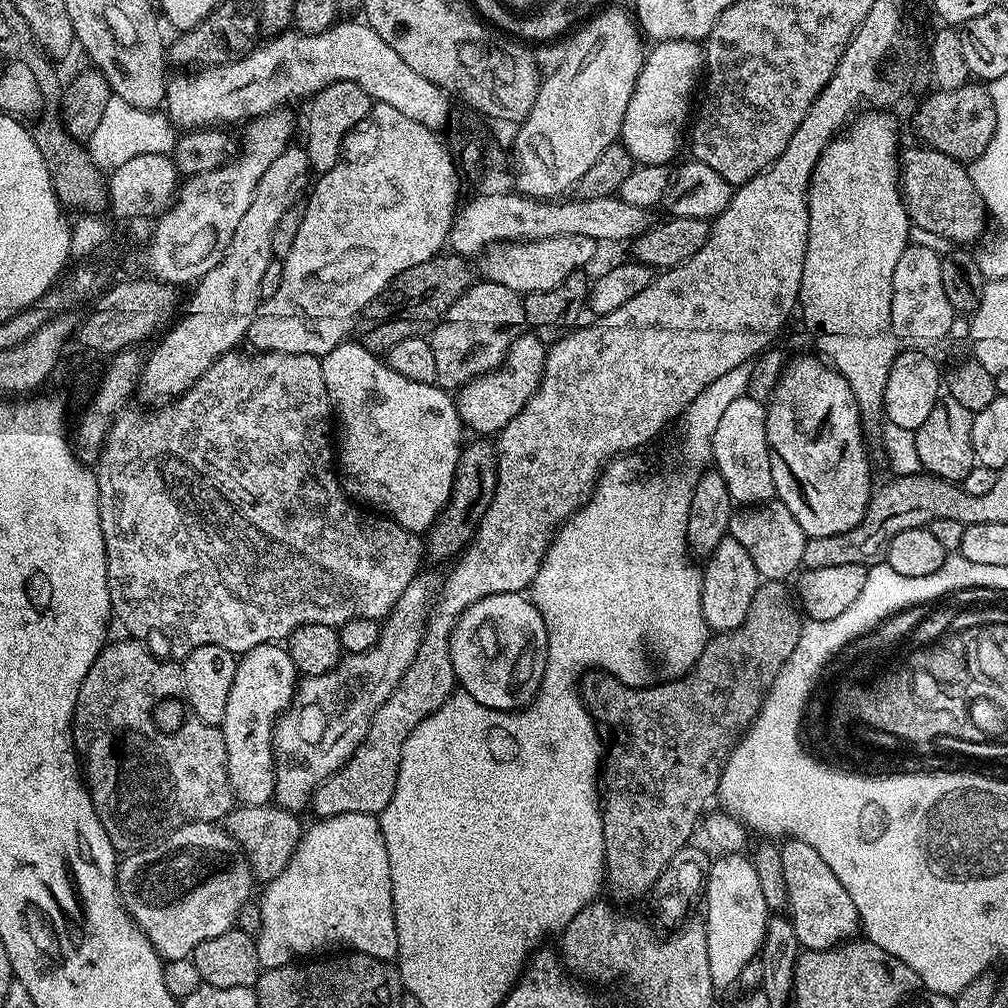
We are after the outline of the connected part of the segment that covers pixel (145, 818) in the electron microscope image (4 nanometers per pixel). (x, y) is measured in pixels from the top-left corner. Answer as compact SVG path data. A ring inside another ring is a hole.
M113 639L111 642L105 643L104 649L98 654L98 658L94 658L94 662L78 690L76 713L72 715L72 743L76 745L79 759L82 761L82 776L86 781L88 792L92 795L94 810L117 853L127 854L141 852L143 848L148 848L152 844L158 843L159 840L165 840L174 830L187 824L197 824L198 822L211 824L223 821L234 807L234 797L226 770L224 734L217 725L202 722L202 718L198 718L198 714L194 714L188 707L188 702L184 699L184 674L181 665L179 663L167 664L166 661L159 660L154 653L147 652L140 645L143 643L137 642L135 639L123 639L116 641Z

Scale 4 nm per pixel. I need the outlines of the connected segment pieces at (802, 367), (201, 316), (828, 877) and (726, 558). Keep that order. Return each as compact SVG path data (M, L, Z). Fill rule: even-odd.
M811 355L796 356L793 360L791 357L785 363L778 386L772 391L772 398L766 404L766 442L770 450L770 474L774 474L775 499L784 504L786 510L790 510L790 514L794 514L794 522L798 522L798 526L802 526L805 537L842 534L846 530L858 526L858 522L862 522L862 518L866 514L868 501L872 499L874 491L872 468L868 465L868 448L864 445L866 429L864 421L860 418L858 402L854 402L854 390L850 390L850 382L846 382L846 378L842 378L842 374L838 374L831 364L825 362L819 355Z
M289 146L270 164L270 170L262 174L262 182L258 182L254 199L246 214L242 214L242 222L238 222L238 230L234 230L234 238L222 262L218 262L210 274L196 281L191 289L192 301L188 304L188 313L184 317L181 315L159 337L160 345L152 353L147 353L138 385L138 396L148 403L145 405L163 406L175 401L176 397L190 390L190 386L194 386L202 374L206 374L210 365L233 351L239 345L236 343L247 337L250 322L260 309L262 274L266 274L266 266L270 266L274 258L274 226L278 226L286 210L297 207L299 200L296 199L300 195L301 199L309 187L308 156L303 147L296 147Z
M785 839L779 849L788 895L786 916L792 921L801 949L817 952L853 939L861 931L860 915L854 910L850 894L846 894L846 886L834 878L834 870L830 870L821 856L801 840Z
M729 535L724 536L722 542L718 542L705 564L708 565L703 565L700 581L700 609L713 633L729 632L746 618L750 602L754 602L754 594L760 587L762 578L754 562L750 562L750 554L746 554L741 544Z

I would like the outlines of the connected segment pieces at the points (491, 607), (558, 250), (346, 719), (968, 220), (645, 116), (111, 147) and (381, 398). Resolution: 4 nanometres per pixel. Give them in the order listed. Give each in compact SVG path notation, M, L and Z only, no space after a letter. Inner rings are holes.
M507 592L506 594L490 594L486 598L478 598L478 602L470 605L460 617L456 619L454 630L450 634L450 666L454 666L454 674L456 675L457 685L466 693L470 694L470 698L474 698L474 702L482 702L482 706L493 708L494 710L502 710L503 712L511 712L528 707L534 697L536 691L540 688L540 683L544 677L544 664L548 661L548 631L544 625L544 619L539 610L534 607L531 599L524 592Z
M566 234L541 240L517 240L511 244L494 244L480 253L478 272L490 282L510 286L510 290L527 294L530 292L549 292L554 290L570 274L587 269L587 264L596 256L597 241L582 238L582 234Z
M427 570L421 571L402 590L402 598L388 611L386 619L380 625L378 642L370 650L362 654L341 655L338 663L326 674L303 677L296 685L296 692L288 704L286 711L281 712L272 725L272 753L276 759L276 795L275 803L297 814L309 807L313 794L320 784L324 784L338 769L358 750L358 746L366 738L372 725L374 714L394 694L402 674L414 662L414 654L418 654L418 646L422 642L424 627L428 621L428 609L434 597L440 591L441 577Z
M927 146L919 147L905 147L899 153L900 197L904 200L909 221L915 227L936 235L941 242L979 241L985 235L986 213L978 190L974 190L971 171L961 161L938 150Z
M661 40L653 48L656 49L653 52L651 49L644 57L630 106L626 106L620 140L637 165L668 166L680 148L680 139L683 136L685 139L690 124L688 103L692 100L692 91L695 88L697 91L698 81L705 71L704 50L695 40Z
M112 96L106 102L106 111L98 121L94 134L86 142L92 155L92 161L102 170L113 170L142 154L171 153L178 139L178 129L163 111L147 112L138 106L130 106L130 102L122 102L122 98Z
M345 342L334 346L334 350L330 350L322 357L320 365L322 366L322 378L326 378L328 401L331 402L335 419L338 421L338 475L342 481L345 493L353 501L359 502L361 505L383 514L389 520L393 520L398 526L402 526L407 530L407 532L413 534L427 533L451 495L451 486L455 478L455 468L458 466L462 449L462 441L460 442L462 425L460 415L456 413L455 399L445 389L436 384L410 382L410 378L402 378L402 374L395 372L377 353L366 350L359 342Z

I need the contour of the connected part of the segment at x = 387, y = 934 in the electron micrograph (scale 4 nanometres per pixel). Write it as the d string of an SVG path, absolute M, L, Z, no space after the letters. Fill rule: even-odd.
M338 814L320 818L315 821L317 824L312 829L305 831L300 837L298 846L286 862L286 870L278 874L278 878L267 881L263 885L264 893L258 896L258 903L261 908L262 928L261 934L256 938L258 946L258 958L260 959L261 969L277 968L283 964L291 964L301 958L312 958L317 954L324 954L327 948L332 950L347 950L348 952L361 952L367 956L373 956L379 960L389 962L396 960L398 954L398 930L394 922L394 898L392 897L392 883L390 882L390 858L386 858L386 842L382 838L379 819L373 814Z

